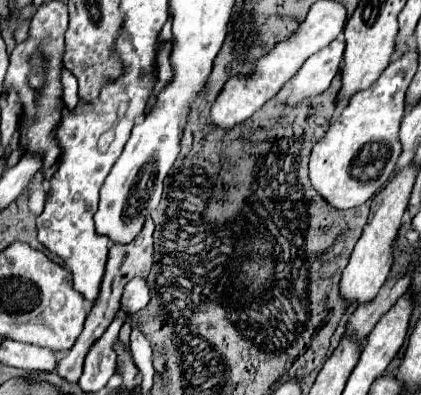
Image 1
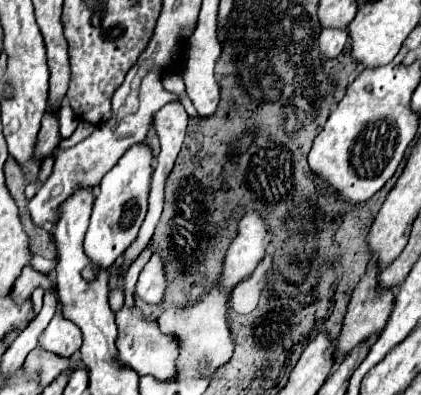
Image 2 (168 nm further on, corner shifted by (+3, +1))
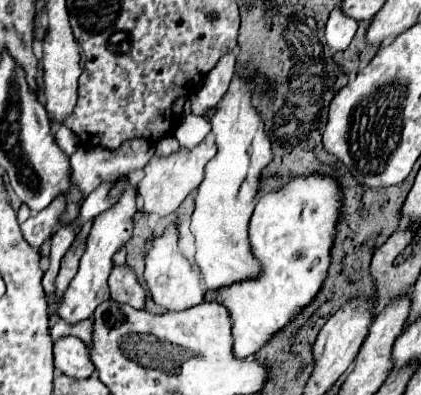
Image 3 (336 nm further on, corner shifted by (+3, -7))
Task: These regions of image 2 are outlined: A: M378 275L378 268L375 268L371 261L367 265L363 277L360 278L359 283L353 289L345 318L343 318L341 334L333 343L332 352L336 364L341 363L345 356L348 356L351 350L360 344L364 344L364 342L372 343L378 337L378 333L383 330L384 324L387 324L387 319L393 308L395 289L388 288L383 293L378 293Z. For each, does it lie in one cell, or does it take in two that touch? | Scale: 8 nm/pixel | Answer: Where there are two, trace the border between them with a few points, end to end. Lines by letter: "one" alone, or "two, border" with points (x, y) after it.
A: one

